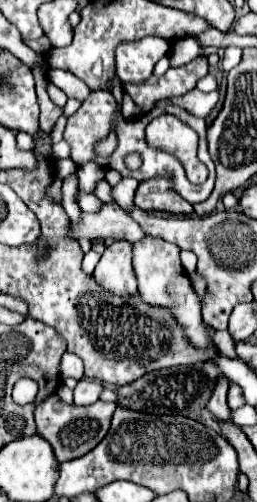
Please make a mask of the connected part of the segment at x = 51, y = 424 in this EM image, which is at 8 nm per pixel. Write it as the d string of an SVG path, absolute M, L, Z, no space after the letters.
M54 393L46 401L36 405L34 417L36 417L38 433L54 447L56 459L62 463L62 461L70 461L70 459L78 459L78 457L86 455L88 451L92 451L104 439L104 435L110 429L114 409L116 409L116 403L104 403L104 401L96 401L96 403L88 405L88 407L66 405Z

